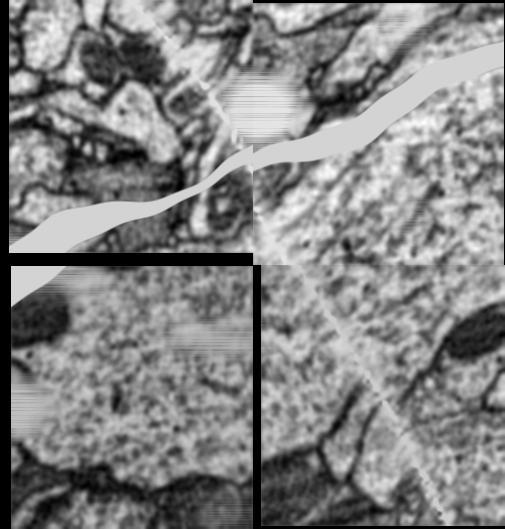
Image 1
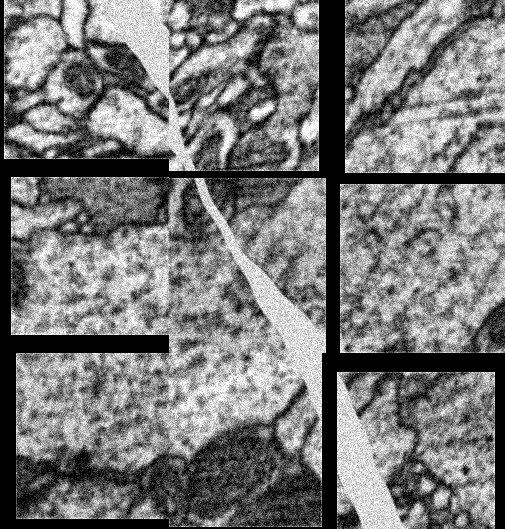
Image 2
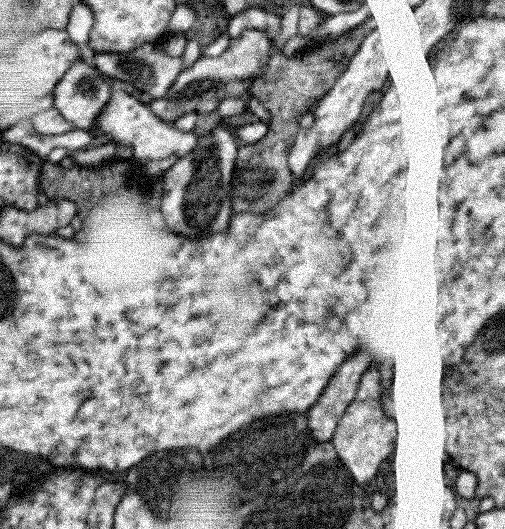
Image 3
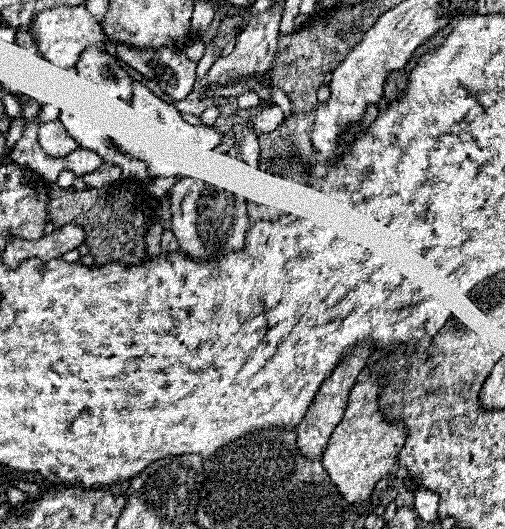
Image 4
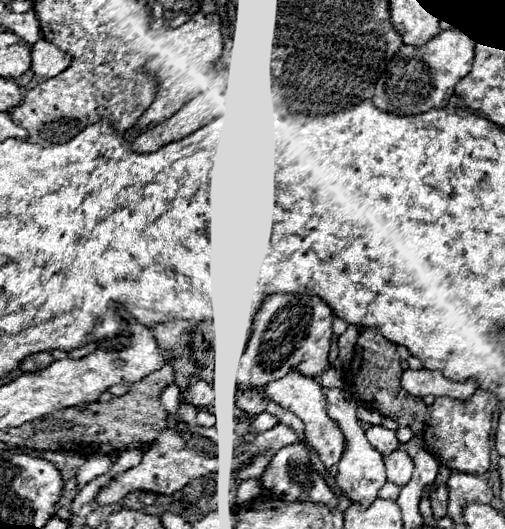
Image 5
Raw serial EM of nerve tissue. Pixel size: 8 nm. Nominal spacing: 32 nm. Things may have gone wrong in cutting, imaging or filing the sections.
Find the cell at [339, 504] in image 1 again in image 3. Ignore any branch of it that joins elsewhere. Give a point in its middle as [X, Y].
[302, 511]

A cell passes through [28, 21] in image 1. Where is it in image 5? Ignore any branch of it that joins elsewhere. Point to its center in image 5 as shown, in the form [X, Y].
[380, 525]

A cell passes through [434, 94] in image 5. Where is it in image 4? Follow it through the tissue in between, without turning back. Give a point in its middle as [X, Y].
[166, 492]

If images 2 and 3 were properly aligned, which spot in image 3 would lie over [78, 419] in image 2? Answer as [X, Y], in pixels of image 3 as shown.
[70, 418]

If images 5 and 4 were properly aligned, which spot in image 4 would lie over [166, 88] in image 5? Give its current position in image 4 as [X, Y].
[376, 413]

